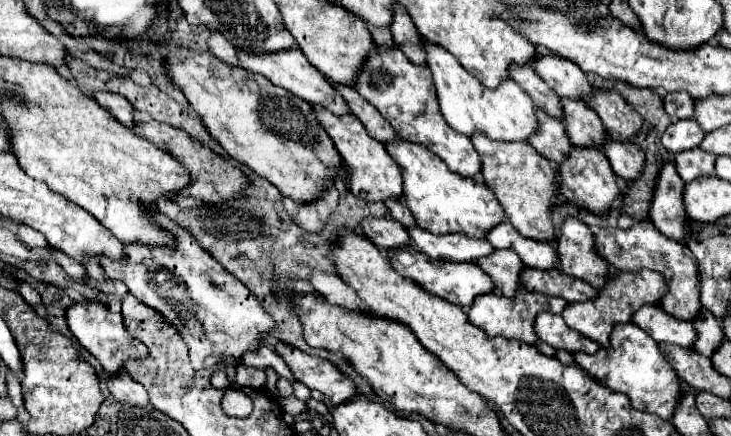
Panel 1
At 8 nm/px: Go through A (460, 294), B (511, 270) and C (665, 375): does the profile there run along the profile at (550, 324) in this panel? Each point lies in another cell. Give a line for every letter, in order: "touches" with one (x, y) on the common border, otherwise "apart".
A: apart
B: apart
C: touches (585, 352)

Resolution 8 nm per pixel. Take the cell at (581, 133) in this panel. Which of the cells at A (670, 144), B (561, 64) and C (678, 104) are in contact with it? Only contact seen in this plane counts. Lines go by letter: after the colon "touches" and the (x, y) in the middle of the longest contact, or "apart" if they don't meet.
A: apart
B: touches (572, 98)
C: apart

